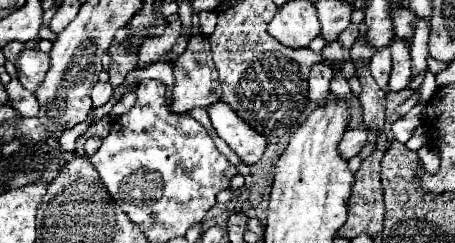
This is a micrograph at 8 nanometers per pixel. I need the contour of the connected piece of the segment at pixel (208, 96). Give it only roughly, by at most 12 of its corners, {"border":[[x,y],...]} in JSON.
{"border":[[192,36],[174,60],[176,114],[208,108],[222,90],[210,44]]}

